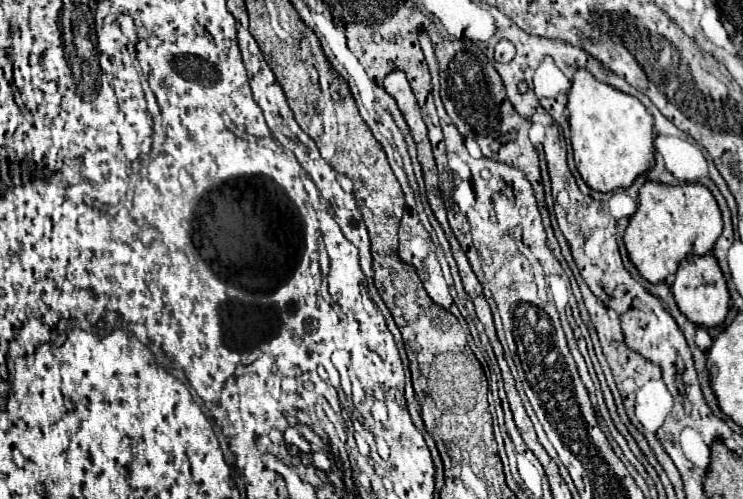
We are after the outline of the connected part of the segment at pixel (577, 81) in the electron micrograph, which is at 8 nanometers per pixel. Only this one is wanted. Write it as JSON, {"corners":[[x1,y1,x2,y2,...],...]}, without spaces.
{"corners":[[579,69,569,89,569,127,573,159,583,181,601,193,627,189,633,181,655,165,653,117,643,103,605,83,599,83,589,71]]}

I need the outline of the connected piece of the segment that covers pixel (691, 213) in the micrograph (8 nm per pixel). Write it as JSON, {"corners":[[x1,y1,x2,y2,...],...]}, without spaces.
{"corners":[[647,181,639,189,639,207,637,207,637,213,629,221,629,227,623,235,623,241,625,241,625,249,629,253,629,259,637,267,641,277,647,279,649,283,661,283,677,271,679,261,683,261,685,257,689,257,689,255,707,255,713,249,715,241,719,239,721,231,723,231,721,211,717,207,715,197,711,195,711,191,707,187,703,187,701,183,667,187,667,185]]}

